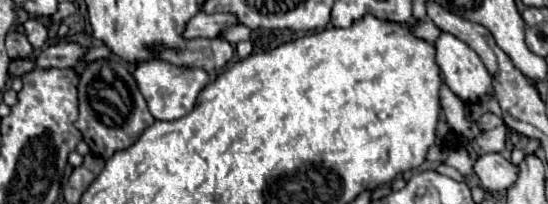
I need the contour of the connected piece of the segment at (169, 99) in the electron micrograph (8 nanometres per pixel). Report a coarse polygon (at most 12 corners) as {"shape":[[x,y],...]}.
{"shape":[[163,59],[131,71],[151,115],[175,121],[191,113],[211,81],[201,67]]}

